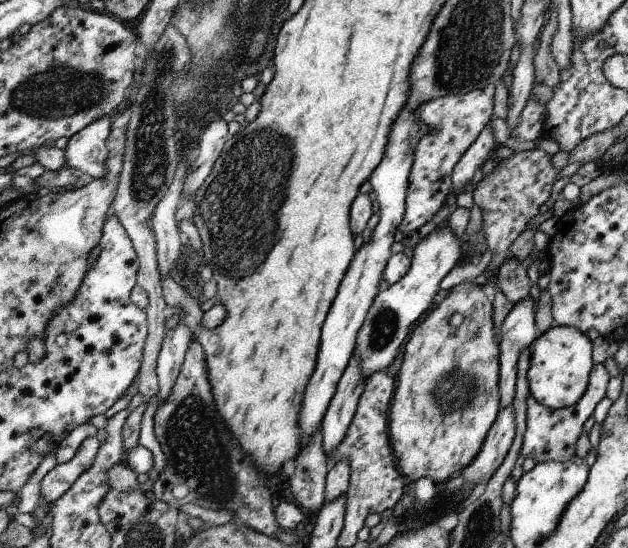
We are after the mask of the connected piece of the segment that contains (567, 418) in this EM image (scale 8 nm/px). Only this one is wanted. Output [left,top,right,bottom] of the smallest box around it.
[521,363,610,463]

